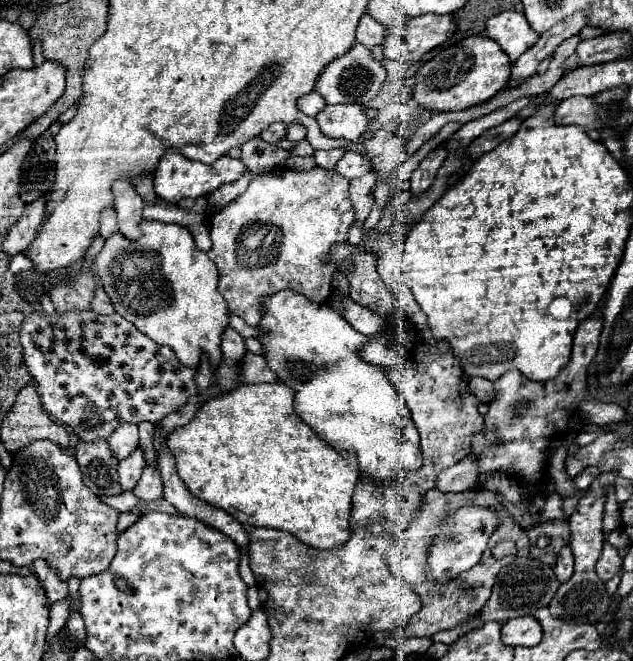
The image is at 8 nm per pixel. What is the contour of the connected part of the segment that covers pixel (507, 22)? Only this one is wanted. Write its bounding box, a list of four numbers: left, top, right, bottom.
[485,10,539,60]

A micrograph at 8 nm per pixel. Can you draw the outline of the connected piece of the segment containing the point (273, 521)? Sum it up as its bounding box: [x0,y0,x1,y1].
[169,384,359,550]

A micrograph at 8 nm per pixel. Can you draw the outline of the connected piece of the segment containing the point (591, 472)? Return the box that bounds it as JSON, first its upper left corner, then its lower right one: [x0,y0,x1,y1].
[573,466,601,490]

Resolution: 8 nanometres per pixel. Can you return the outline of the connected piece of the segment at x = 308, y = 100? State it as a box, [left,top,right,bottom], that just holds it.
[299,92,327,116]

